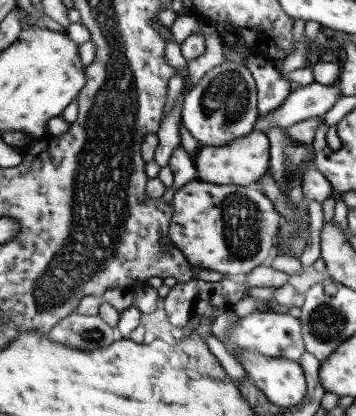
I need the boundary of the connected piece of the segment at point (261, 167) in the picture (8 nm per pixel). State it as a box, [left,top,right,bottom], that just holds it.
[193,130,270,186]

